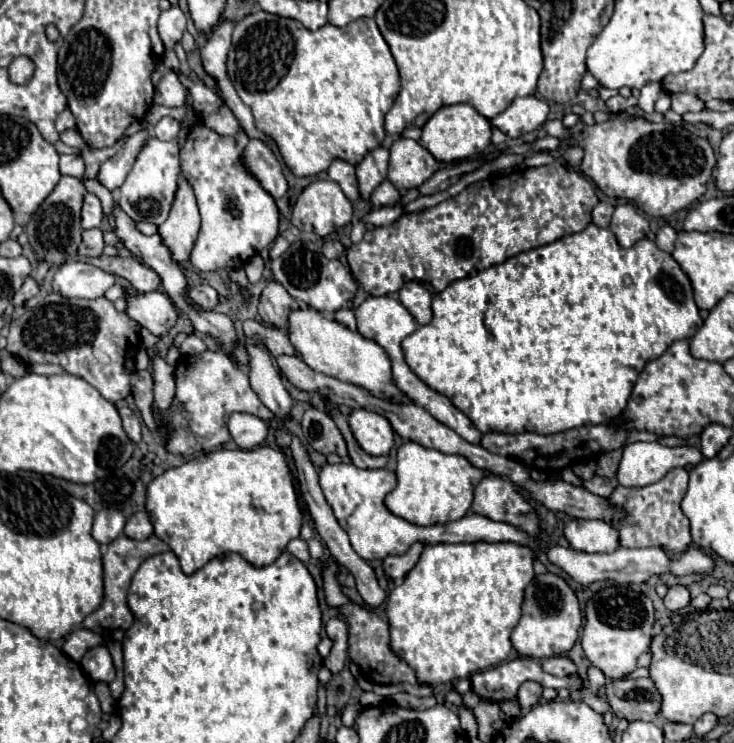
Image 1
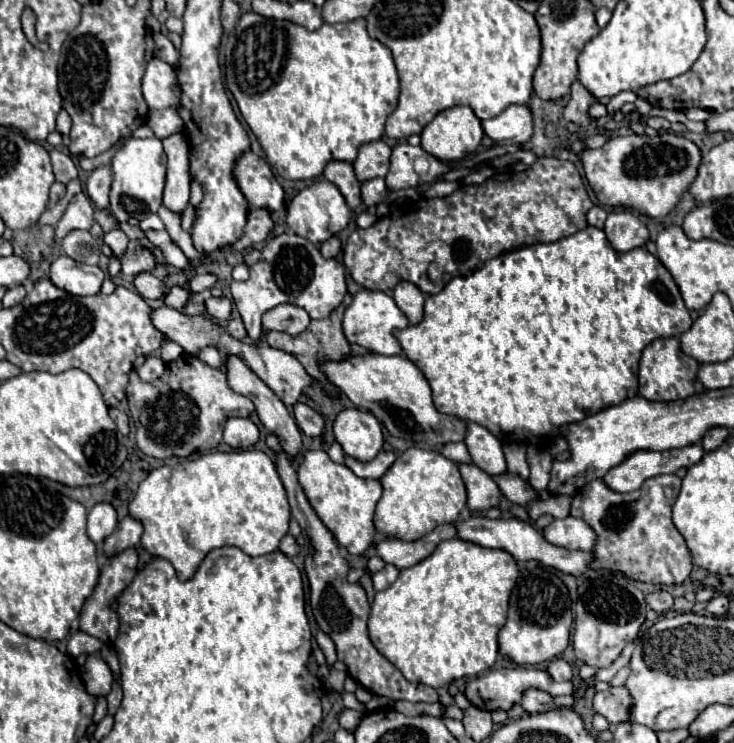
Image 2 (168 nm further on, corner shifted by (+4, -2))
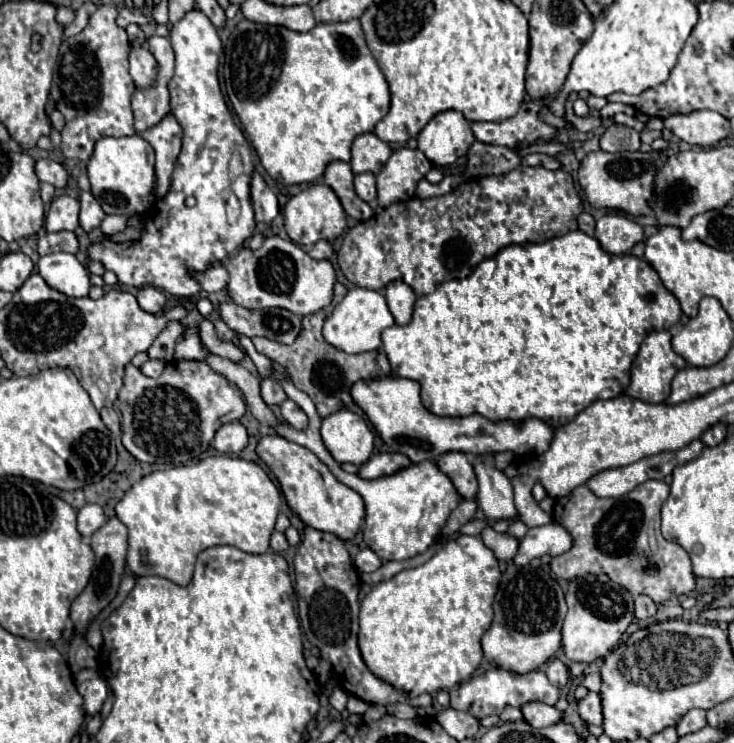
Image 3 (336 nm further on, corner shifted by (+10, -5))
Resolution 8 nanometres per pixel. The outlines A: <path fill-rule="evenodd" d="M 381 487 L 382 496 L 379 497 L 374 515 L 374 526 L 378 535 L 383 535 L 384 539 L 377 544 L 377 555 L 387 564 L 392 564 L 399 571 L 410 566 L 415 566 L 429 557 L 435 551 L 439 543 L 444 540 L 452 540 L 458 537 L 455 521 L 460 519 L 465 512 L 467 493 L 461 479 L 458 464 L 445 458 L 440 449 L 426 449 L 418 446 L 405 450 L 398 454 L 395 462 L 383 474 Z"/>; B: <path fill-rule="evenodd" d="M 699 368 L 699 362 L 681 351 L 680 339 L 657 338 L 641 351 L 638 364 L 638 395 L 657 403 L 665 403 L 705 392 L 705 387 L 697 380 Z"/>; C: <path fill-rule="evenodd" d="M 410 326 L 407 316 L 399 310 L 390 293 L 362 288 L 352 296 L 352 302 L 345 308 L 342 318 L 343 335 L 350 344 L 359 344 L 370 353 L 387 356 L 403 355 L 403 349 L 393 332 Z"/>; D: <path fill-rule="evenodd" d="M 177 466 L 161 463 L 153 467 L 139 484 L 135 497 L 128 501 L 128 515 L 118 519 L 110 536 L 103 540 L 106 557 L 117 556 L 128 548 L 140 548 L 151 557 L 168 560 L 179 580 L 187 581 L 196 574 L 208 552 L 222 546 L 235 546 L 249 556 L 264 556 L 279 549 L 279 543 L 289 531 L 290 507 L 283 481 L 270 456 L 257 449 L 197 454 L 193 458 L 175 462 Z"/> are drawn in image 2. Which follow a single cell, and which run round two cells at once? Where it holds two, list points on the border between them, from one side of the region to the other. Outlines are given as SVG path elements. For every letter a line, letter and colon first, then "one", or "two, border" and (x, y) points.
A: two, border (454, 523), (445, 522), (436, 525), (426, 534), (413, 541), (384, 537)
B: one
C: one
D: two, border (128, 515), (134, 517), (143, 528), (137, 544), (138, 547)

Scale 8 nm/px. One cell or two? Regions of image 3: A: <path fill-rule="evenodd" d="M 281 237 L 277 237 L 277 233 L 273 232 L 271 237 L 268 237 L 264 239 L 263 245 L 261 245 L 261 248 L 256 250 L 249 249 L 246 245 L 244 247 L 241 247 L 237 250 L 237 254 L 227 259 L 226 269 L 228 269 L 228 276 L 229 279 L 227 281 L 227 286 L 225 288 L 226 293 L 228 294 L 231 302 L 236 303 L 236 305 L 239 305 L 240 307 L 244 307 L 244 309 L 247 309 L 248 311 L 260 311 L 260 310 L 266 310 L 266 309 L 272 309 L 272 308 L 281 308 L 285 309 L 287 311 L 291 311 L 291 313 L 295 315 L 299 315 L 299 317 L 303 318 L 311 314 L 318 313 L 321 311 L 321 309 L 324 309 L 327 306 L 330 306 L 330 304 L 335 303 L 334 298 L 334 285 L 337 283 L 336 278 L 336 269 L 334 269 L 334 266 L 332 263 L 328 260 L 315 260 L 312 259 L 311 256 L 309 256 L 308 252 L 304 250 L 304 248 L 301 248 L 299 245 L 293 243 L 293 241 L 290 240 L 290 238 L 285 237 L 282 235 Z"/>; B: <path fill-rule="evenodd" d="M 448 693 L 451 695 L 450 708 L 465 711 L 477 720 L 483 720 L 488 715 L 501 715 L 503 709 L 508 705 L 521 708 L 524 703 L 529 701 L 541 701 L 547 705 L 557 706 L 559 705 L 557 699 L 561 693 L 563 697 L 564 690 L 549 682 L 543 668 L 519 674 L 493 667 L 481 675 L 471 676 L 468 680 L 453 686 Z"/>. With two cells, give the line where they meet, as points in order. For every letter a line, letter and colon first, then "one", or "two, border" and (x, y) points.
A: one
B: one

